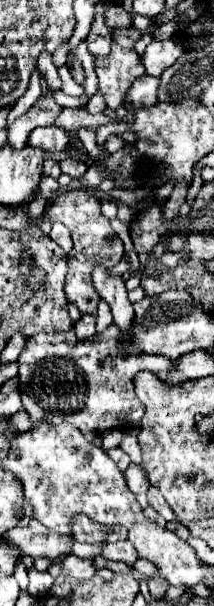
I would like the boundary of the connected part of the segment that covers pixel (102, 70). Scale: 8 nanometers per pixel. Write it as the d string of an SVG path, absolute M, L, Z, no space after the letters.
M112 44L112 54L106 60L96 62L96 74L100 80L98 88L104 94L108 108L116 110L120 108L130 84L144 74L144 64L136 50Z

